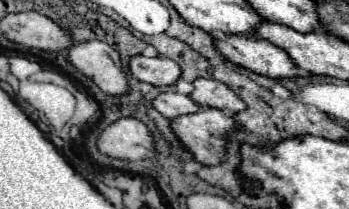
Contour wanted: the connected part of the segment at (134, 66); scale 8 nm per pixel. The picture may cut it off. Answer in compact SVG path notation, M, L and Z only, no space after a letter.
M134 56L130 60L130 72L140 82L150 82L154 86L172 86L182 76L182 68L174 60L162 56Z

